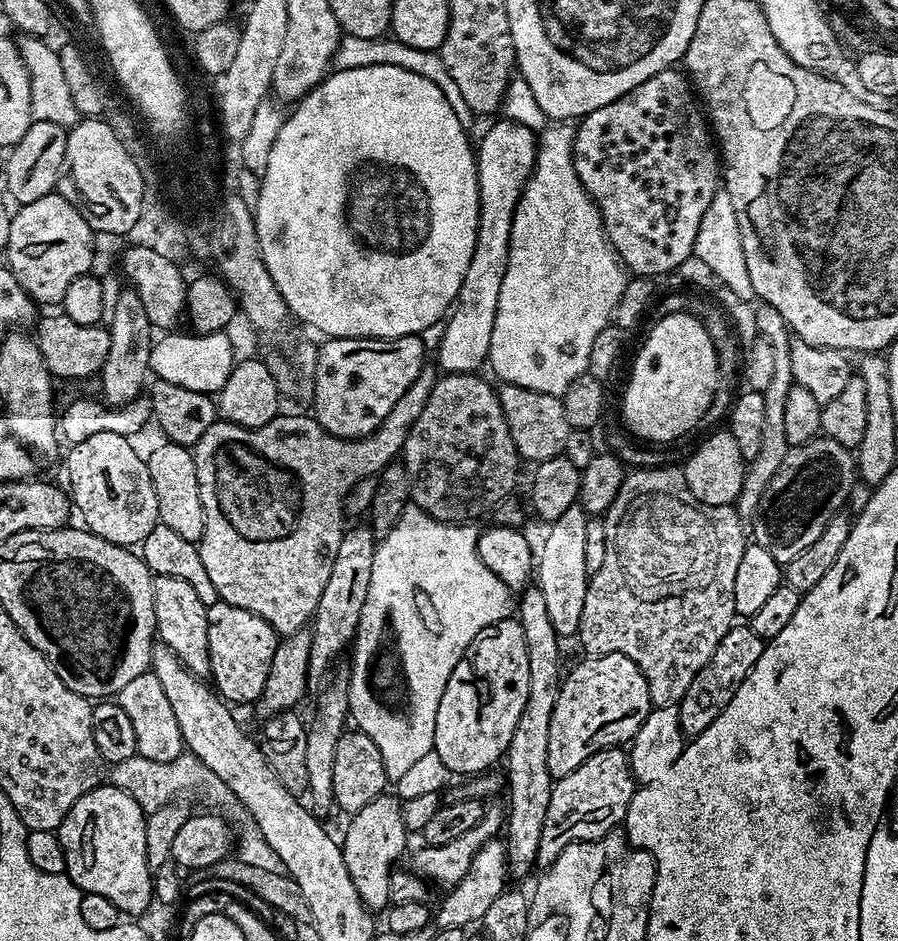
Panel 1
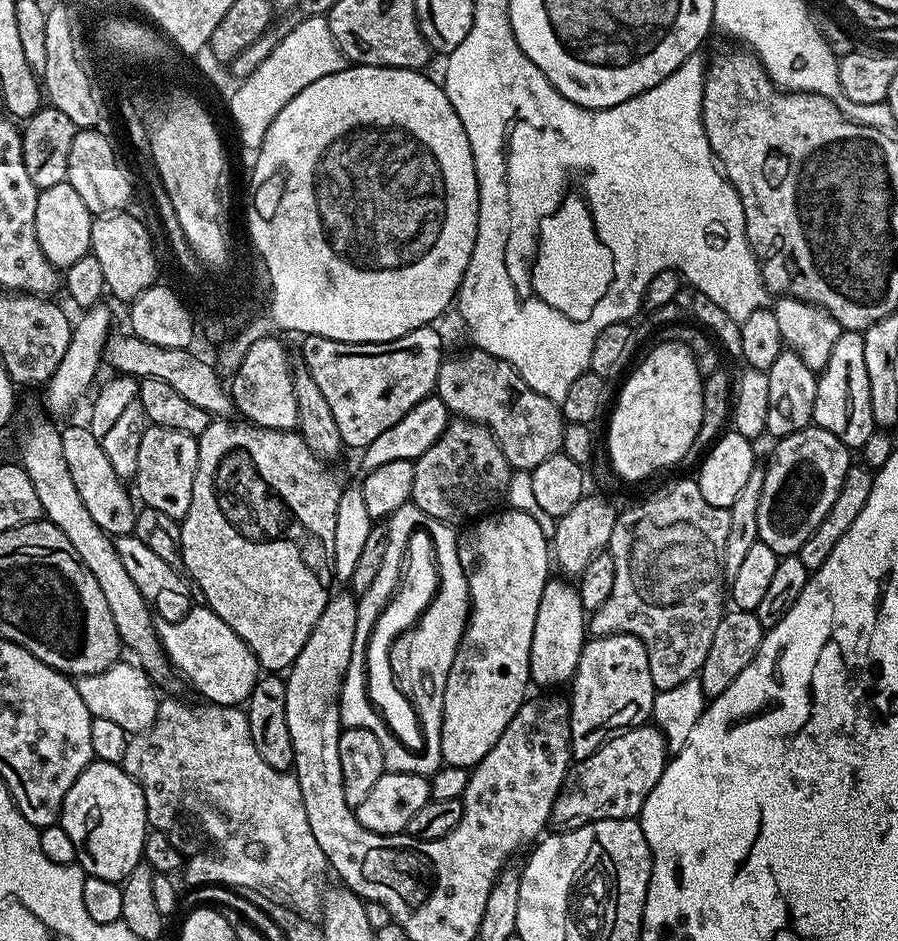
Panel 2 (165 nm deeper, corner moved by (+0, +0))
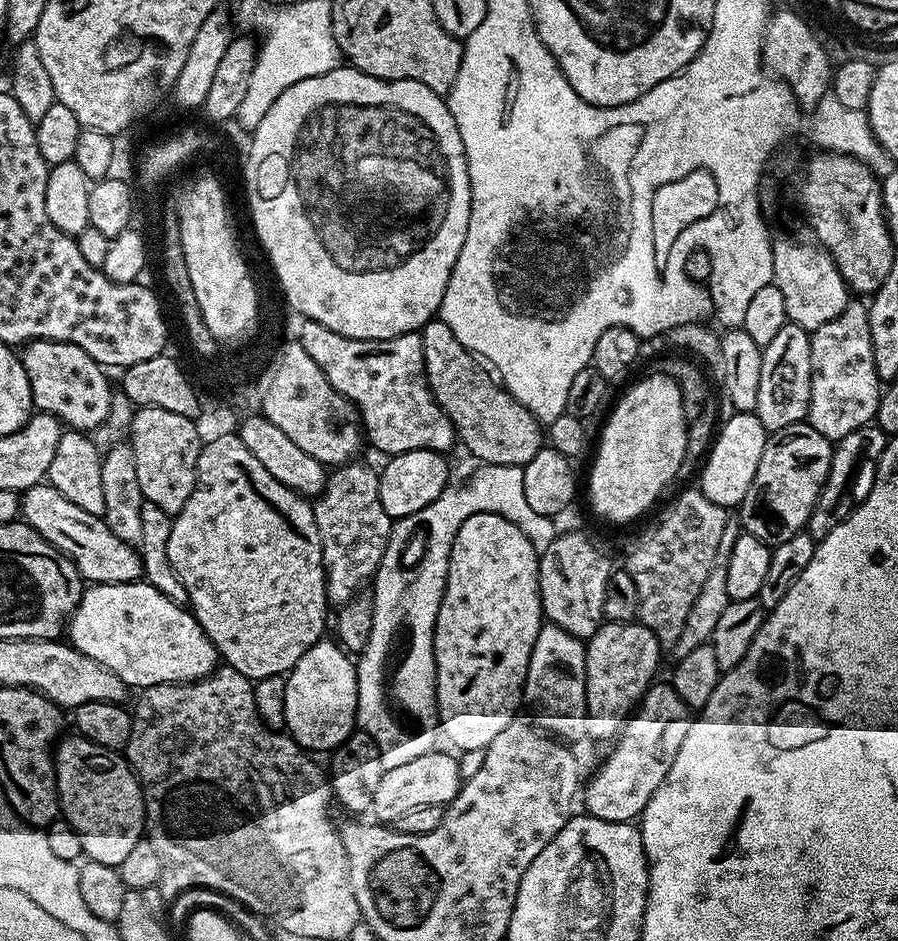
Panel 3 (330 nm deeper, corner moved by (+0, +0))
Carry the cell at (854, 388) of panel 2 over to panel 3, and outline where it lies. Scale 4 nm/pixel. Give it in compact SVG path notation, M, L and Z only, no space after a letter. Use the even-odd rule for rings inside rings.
M850 302L838 318L830 318L826 326L812 337L812 389L806 417L818 434L833 442L846 438L850 430L875 421L882 381L874 370L874 350L870 338L868 304Z

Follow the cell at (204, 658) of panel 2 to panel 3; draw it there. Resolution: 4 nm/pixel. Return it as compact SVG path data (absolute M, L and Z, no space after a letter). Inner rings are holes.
M147 582L85 587L66 625L66 640L82 654L94 658L94 662L106 666L106 670L118 674L118 678L122 678L132 690L153 688L159 684L187 684L209 675L218 664L214 642L210 642L206 630L202 630L191 611L185 605L170 602L166 594Z

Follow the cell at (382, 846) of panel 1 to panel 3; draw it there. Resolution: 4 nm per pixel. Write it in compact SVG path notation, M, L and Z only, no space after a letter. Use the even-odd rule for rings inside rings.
M433 750L405 762L403 766L385 768L382 782L378 782L378 791L374 794L374 802L370 809L371 815L385 826L395 825L402 814L416 809L418 806L449 805L460 793L462 783L458 774L458 759L451 751Z

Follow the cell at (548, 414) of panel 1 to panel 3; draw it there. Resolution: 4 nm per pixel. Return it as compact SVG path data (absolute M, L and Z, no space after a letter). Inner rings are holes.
M429 320L419 333L424 373L432 397L450 418L459 443L464 443L469 454L480 459L481 465L528 464L530 458L534 458L534 454L538 454L538 450L546 444L546 432L541 421L537 420L534 414L530 414L530 410L526 410L522 402L515 400L507 388L497 383L493 373L473 353L464 348L462 342L458 342L454 330L450 330L450 326L446 326L444 320Z

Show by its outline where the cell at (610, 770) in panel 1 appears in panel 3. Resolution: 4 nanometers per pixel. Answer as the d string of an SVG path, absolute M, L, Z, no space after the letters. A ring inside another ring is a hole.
M653 683L644 693L644 699L629 715L622 735L615 741L616 749L601 762L592 781L589 784L587 781L582 792L582 800L584 796L584 804L588 807L585 808L587 815L602 818L606 822L627 824L635 821L650 802L654 790L662 786L670 766L674 766L682 738L686 738L690 709L672 689L671 683L660 683Z

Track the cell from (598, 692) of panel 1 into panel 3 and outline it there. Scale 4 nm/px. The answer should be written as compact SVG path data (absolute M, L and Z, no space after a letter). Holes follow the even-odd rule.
M605 622L595 634L588 637L584 653L589 737L604 740L607 736L615 737L623 729L630 713L644 699L644 693L657 679L656 667L660 664L660 651L660 639L639 622Z

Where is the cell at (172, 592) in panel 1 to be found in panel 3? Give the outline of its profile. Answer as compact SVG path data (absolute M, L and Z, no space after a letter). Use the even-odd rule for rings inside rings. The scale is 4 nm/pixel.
M47 482L24 489L20 501L20 516L23 523L30 525L46 542L50 542L76 563L76 568L85 581L92 584L130 584L141 579L144 562L135 547L122 542L110 530L103 516L89 514L82 506L74 506L57 488Z

